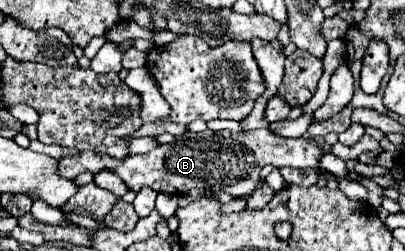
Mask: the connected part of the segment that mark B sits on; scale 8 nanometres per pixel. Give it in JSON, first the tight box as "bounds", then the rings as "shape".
{"bounds":[59,129,325,197],"shape":[[[253,129],[245,133],[231,133],[229,131],[203,131],[175,137],[175,141],[167,145],[159,145],[145,155],[129,155],[123,163],[111,159],[109,155],[99,155],[97,151],[79,151],[77,155],[65,155],[59,161],[61,175],[67,179],[75,179],[83,171],[99,173],[101,169],[115,171],[129,189],[135,193],[141,187],[151,187],[155,191],[165,191],[173,195],[181,195],[191,191],[193,187],[205,191],[225,191],[233,197],[249,197],[259,185],[259,171],[263,165],[275,167],[299,167],[299,169],[317,169],[325,149],[313,145],[311,141],[287,139],[275,135],[269,129]]]}

